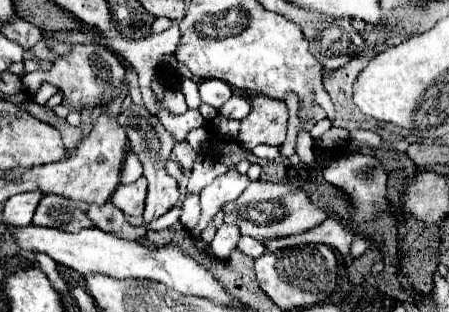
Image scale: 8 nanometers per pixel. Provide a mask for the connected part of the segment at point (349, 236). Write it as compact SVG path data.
M329 217L327 221L323 221L323 225L301 233L299 237L289 237L289 239L279 239L279 241L267 241L265 247L269 251L277 251L283 247L293 247L299 243L323 243L331 249L335 249L337 253L341 253L343 259L351 257L351 243L355 241L355 231L343 227L343 223L335 217Z

